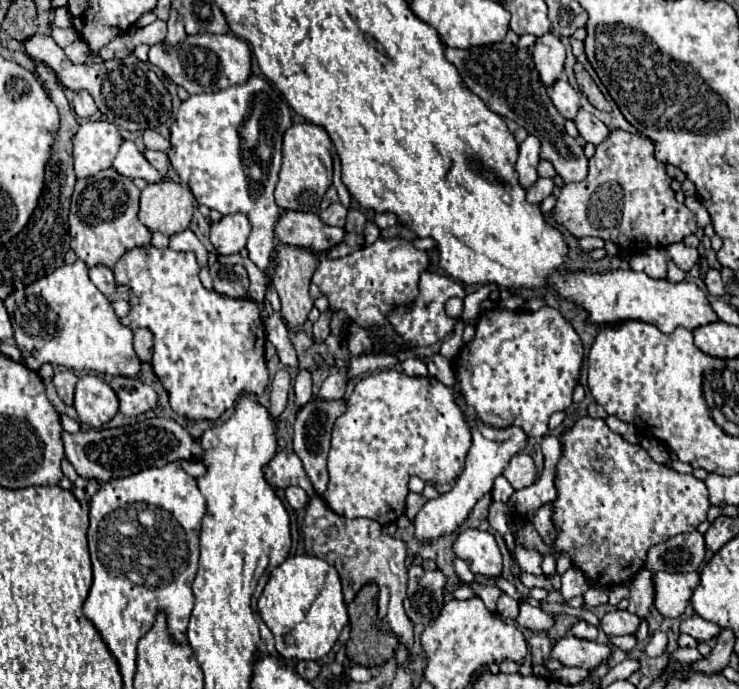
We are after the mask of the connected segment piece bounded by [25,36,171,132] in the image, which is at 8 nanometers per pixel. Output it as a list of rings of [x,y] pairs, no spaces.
[[[33,36],[31,40],[27,40],[25,54],[49,64],[57,72],[65,88],[87,90],[93,96],[99,112],[109,122],[115,122],[123,130],[129,130],[129,132],[155,130],[157,126],[169,120],[169,114],[171,114],[169,90],[165,88],[163,80],[149,68],[149,64],[143,64],[141,60],[137,60],[135,54],[129,54],[123,60],[109,60],[107,64],[75,66],[71,60],[67,60],[65,52],[55,44],[55,40],[45,36]]]

